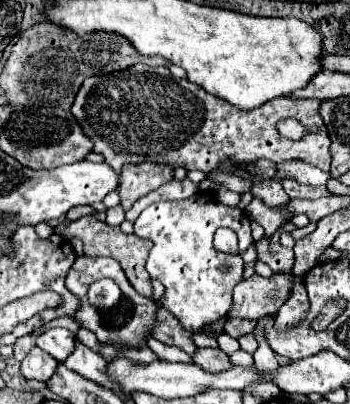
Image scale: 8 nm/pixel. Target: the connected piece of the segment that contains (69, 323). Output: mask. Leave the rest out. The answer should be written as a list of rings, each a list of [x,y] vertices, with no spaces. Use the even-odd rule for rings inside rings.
[[[60,317],[56,318],[45,325],[42,326],[42,331],[47,331],[48,329],[54,327],[63,327],[73,332],[74,334],[80,328],[79,324],[76,322],[74,317]]]

